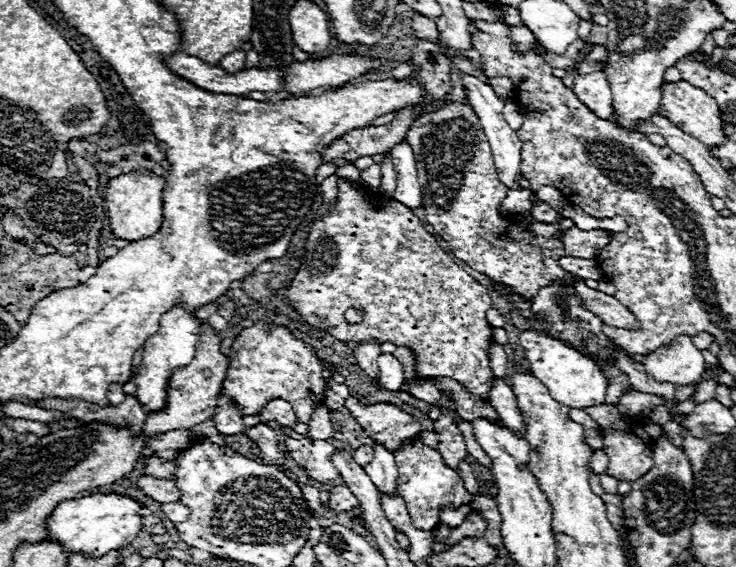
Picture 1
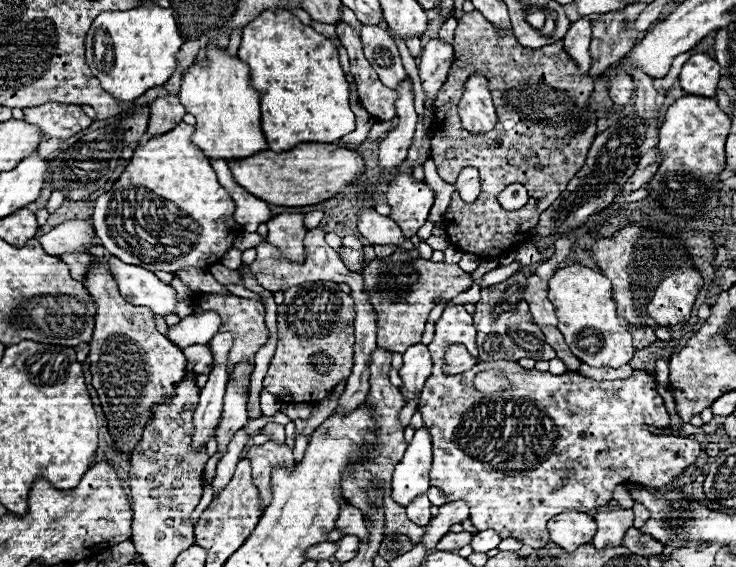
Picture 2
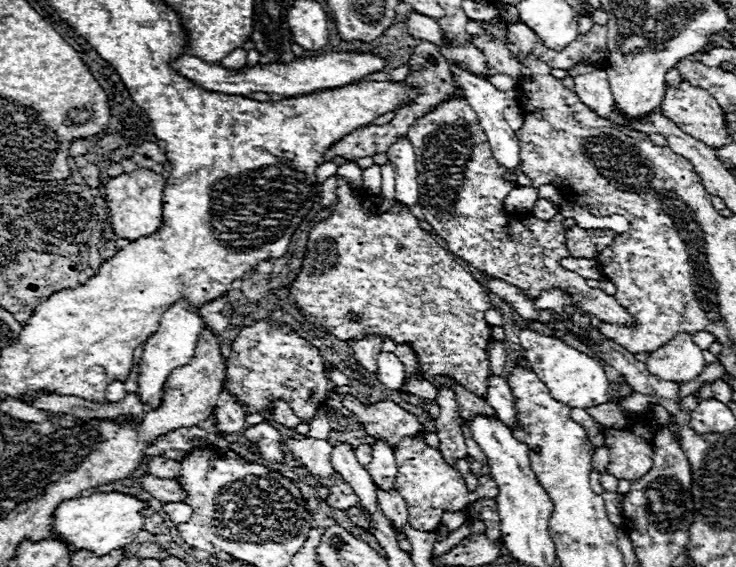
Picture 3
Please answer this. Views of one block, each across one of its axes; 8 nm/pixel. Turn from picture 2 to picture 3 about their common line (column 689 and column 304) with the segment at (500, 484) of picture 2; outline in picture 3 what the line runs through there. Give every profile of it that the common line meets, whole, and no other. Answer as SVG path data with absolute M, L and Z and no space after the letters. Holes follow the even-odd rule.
M288 438L284 444L286 444L288 452L294 456L294 460L298 460L302 466L306 466L314 478L338 476L330 462L332 446L326 440L312 440L312 438L292 440L292 438Z

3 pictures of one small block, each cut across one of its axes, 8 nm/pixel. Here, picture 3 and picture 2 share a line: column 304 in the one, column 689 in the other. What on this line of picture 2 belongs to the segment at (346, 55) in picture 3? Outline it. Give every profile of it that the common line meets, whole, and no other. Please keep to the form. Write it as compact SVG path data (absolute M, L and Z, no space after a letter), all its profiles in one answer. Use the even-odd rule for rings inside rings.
M708 54L690 56L680 72L680 86L688 94L696 96L712 98L716 94L718 80L720 80L720 66Z

